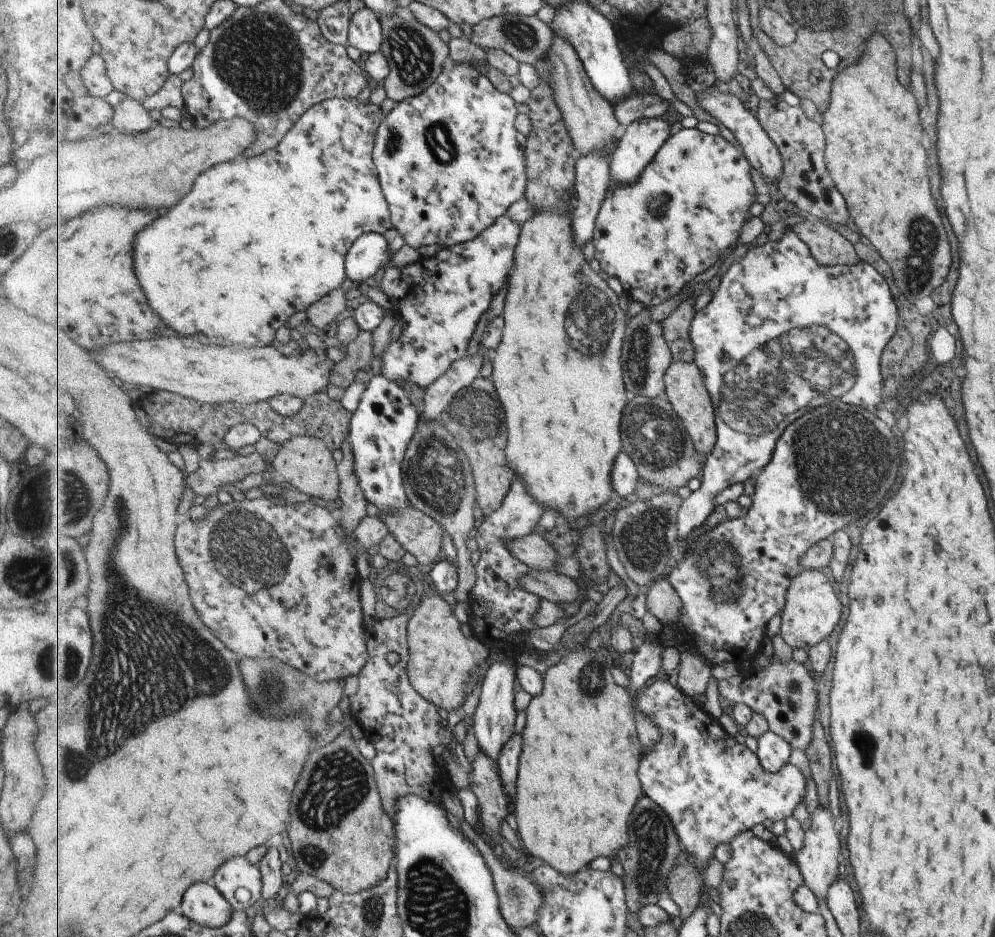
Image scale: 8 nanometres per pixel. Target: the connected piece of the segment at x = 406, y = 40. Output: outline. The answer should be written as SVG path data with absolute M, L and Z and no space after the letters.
M407 12L381 17L384 30L382 50L390 64L390 73L382 82L388 98L398 104L426 91L443 72L443 64L450 57L450 46L441 40L437 31L423 24Z

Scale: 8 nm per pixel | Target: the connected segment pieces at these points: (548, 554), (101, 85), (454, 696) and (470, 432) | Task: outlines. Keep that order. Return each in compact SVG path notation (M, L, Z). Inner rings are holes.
M535 532L511 539L508 542L508 547L521 562L531 569L554 571L553 566L559 558L555 548L547 542L547 538L539 536Z
M101 54L92 56L87 66L76 75L75 84L79 91L91 94L93 97L105 98L116 90L105 66L105 60L101 58Z
M427 593L413 604L413 616L408 628L410 661L408 673L412 685L429 702L451 712L467 700L467 688L473 672L489 656L489 649L474 636L465 636L461 622L455 618L453 606L440 594Z
M483 377L475 378L471 386L459 391L449 409L439 416L440 423L459 439L461 449L469 462L475 477L475 505L487 517L501 508L510 492L514 480L518 477L516 470L508 463L505 456L507 446L507 420L505 408L497 396L493 382Z

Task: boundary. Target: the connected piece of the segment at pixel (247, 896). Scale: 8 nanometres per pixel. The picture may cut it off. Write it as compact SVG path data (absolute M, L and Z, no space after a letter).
M246 857L232 858L223 863L219 867L218 873L214 876L212 883L218 887L219 892L234 906L235 911L243 912L246 912L252 906L255 907L264 889L259 866L251 864Z

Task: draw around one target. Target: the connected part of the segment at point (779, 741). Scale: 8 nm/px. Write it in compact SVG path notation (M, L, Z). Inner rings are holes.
M769 730L757 741L757 754L765 770L771 773L779 773L790 762L794 750L787 739Z

